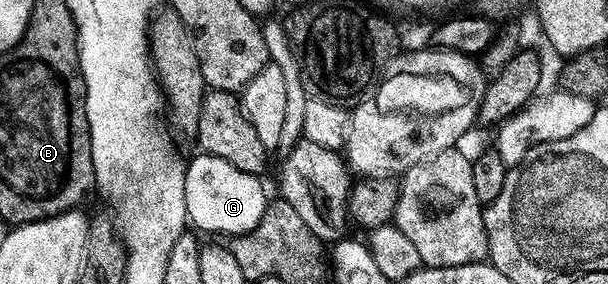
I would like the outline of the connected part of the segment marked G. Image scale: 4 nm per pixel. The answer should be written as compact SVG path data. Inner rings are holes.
M204 152L198 156L186 162L185 203L190 224L196 225L196 230L204 229L207 233L238 235L253 231L269 204L269 196L259 182L262 180L254 173L233 167L220 157Z

